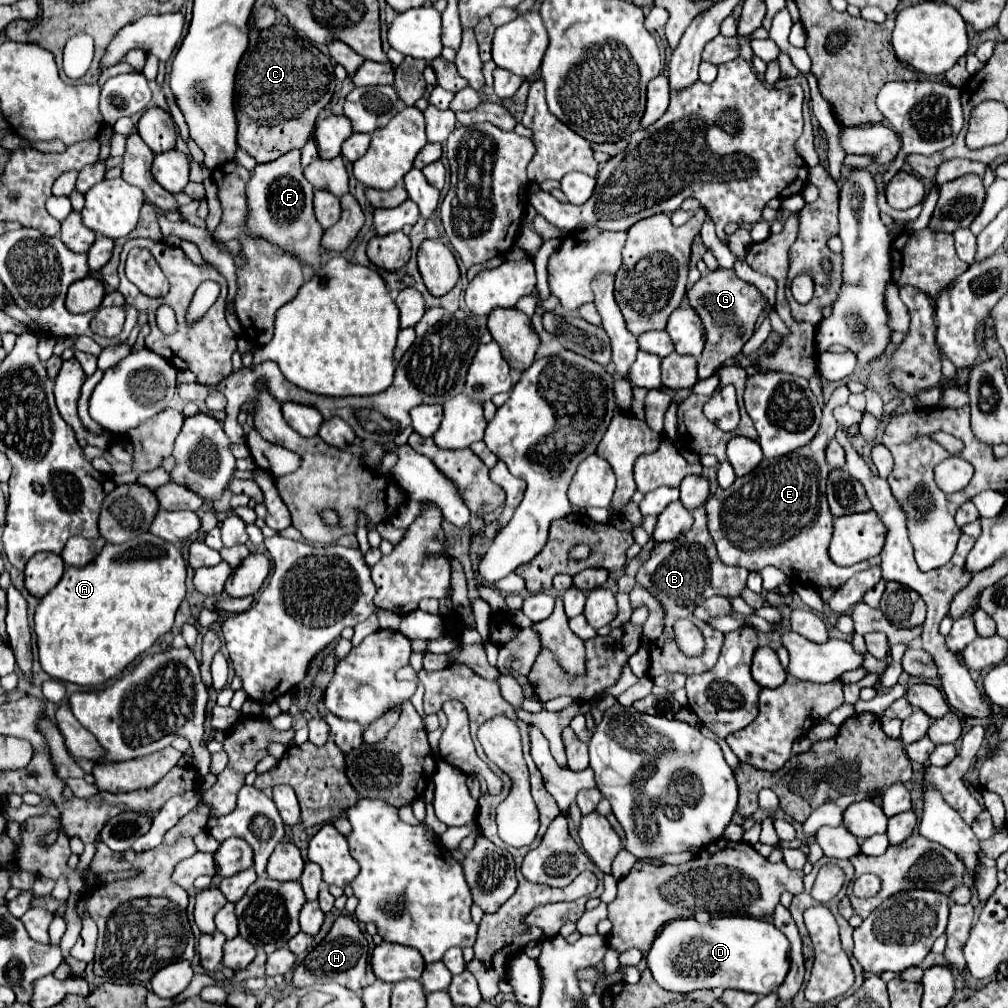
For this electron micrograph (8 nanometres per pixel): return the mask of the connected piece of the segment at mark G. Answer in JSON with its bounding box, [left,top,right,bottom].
[686,269,766,379]

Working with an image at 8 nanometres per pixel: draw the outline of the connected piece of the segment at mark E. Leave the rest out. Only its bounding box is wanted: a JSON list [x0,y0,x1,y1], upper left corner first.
[706,387,881,587]

